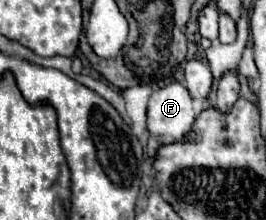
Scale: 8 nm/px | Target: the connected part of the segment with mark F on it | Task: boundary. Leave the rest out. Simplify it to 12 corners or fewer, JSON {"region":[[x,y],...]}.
{"region":[[179,81],[149,97],[149,133],[185,139],[193,99]]}

